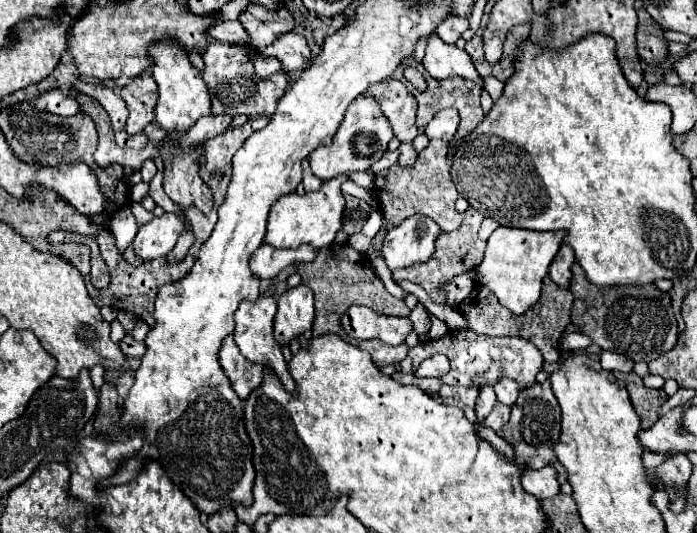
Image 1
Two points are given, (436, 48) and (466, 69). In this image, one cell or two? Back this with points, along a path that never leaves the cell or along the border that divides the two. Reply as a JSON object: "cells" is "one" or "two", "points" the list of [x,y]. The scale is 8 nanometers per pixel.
{"cells":"one","points":[[451,60]]}

